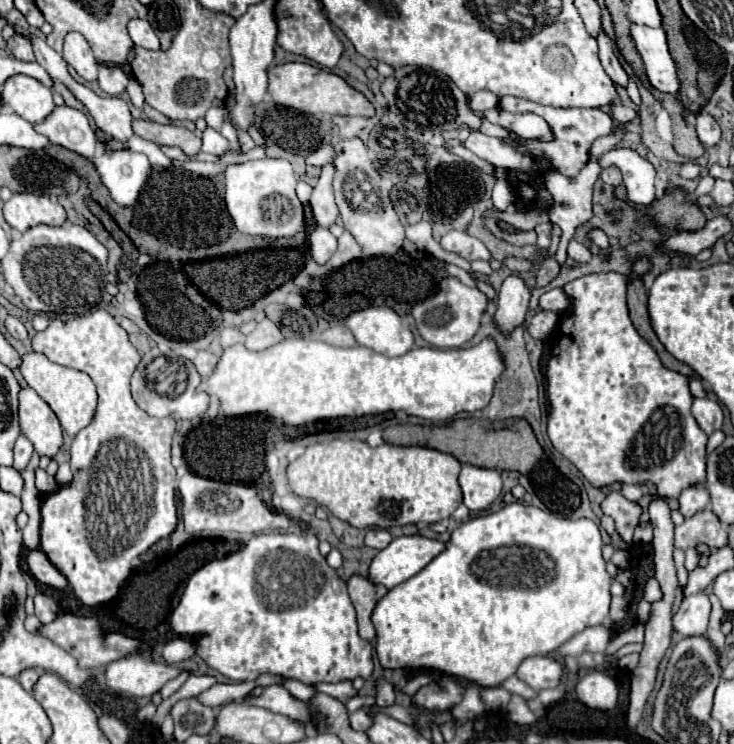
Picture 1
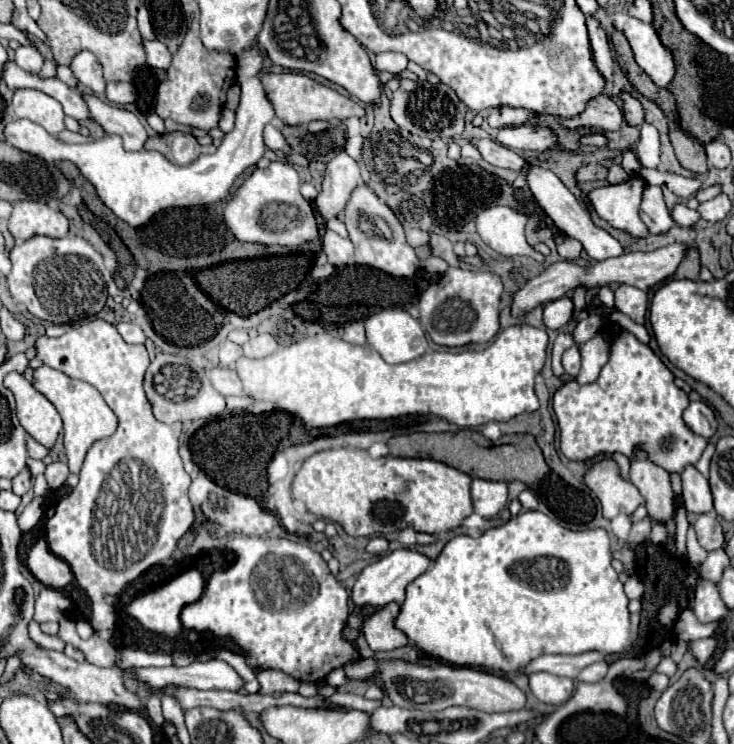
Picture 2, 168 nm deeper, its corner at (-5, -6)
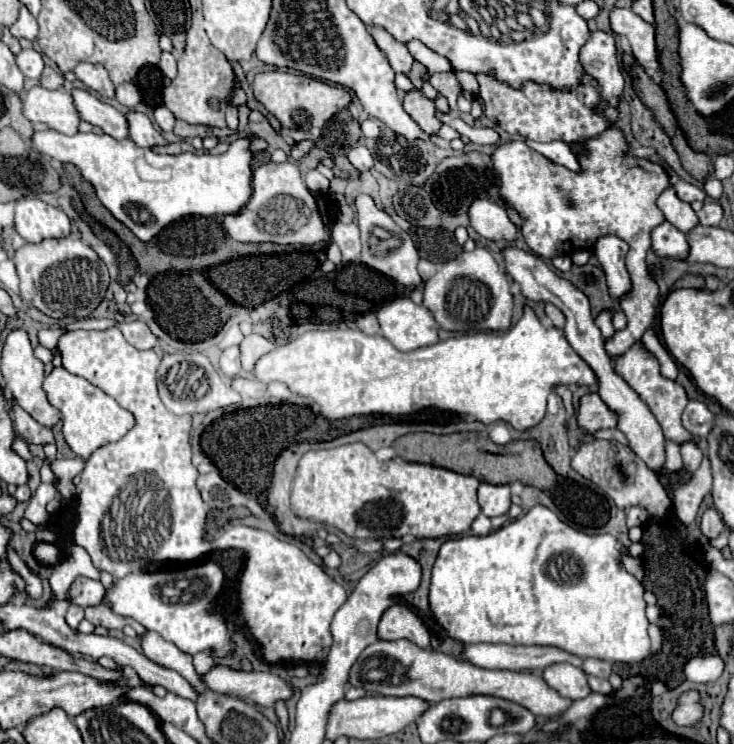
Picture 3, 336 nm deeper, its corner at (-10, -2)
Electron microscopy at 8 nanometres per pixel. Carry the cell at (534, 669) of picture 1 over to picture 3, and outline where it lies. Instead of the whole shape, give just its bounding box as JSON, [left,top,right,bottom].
[542,664,590,700]

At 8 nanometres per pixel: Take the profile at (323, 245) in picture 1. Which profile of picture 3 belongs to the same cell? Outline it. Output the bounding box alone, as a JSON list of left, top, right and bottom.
[332,224,360,264]

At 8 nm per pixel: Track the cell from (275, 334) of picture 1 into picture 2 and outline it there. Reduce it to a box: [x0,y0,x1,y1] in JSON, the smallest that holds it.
[243,334,277,358]

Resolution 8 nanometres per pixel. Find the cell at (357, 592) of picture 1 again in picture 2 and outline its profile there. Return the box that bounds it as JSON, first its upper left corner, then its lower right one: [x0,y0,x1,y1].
[363,604,409,652]

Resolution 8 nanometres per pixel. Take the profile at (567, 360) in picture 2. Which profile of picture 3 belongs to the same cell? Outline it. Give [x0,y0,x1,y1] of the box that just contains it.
[254,306,596,430]

